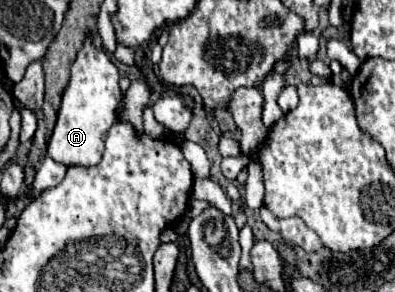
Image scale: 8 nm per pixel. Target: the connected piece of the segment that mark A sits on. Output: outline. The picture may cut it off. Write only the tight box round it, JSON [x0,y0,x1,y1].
[47,39,119,167]

